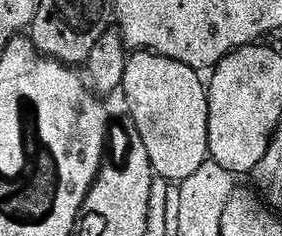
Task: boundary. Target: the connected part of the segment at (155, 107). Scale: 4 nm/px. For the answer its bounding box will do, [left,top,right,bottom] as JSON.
[120,50,209,184]

